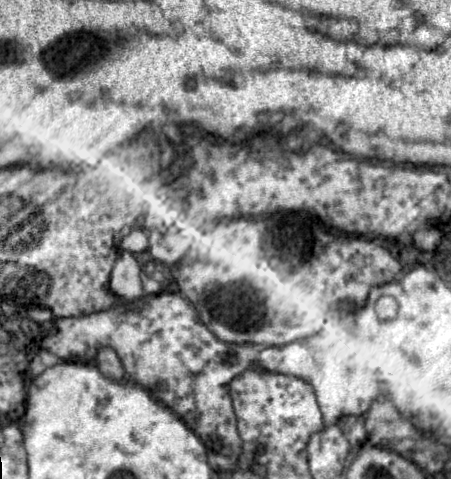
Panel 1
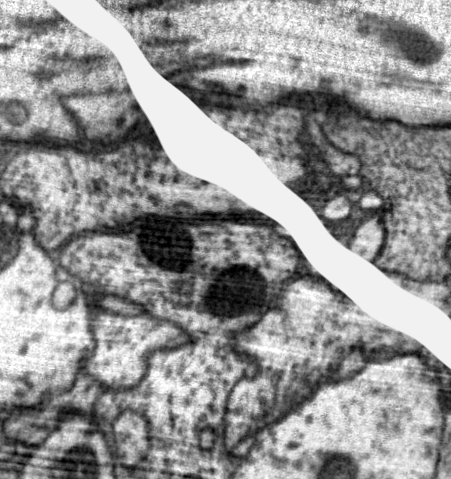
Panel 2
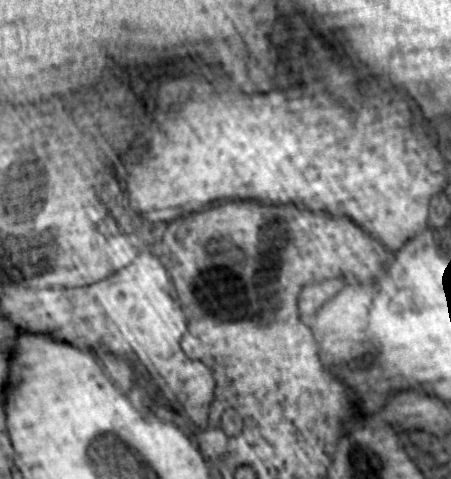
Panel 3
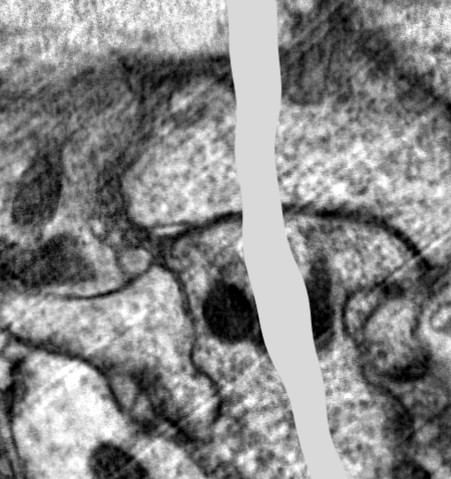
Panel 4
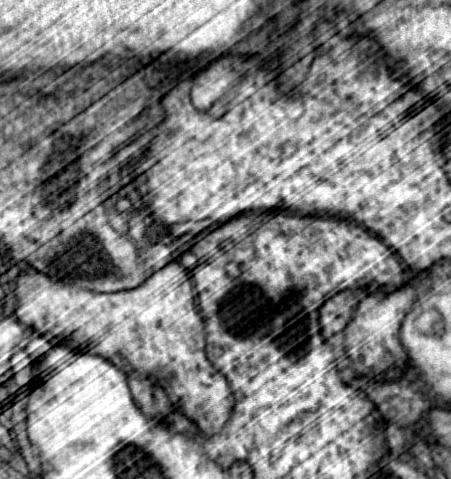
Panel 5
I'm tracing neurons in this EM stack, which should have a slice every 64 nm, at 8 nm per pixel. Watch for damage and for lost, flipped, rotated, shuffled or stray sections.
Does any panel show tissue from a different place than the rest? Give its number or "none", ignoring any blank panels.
none

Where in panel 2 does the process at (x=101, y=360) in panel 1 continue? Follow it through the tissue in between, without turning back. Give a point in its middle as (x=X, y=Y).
(x=347, y=368)

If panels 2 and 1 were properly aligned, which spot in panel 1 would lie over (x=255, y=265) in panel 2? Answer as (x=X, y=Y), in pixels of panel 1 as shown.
(x=221, y=280)

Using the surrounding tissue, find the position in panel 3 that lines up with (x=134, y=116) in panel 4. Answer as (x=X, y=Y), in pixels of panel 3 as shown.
(x=124, y=103)

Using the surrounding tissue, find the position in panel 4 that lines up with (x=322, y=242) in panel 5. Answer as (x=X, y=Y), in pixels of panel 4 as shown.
(x=342, y=238)

